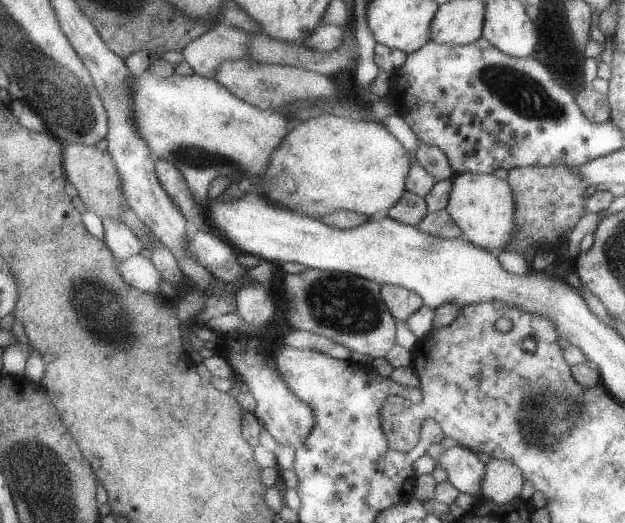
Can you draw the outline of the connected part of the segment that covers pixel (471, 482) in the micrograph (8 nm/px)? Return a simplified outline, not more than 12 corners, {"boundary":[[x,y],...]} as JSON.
{"boundary":[[462,445],[436,462],[460,492],[482,497],[487,464]]}

